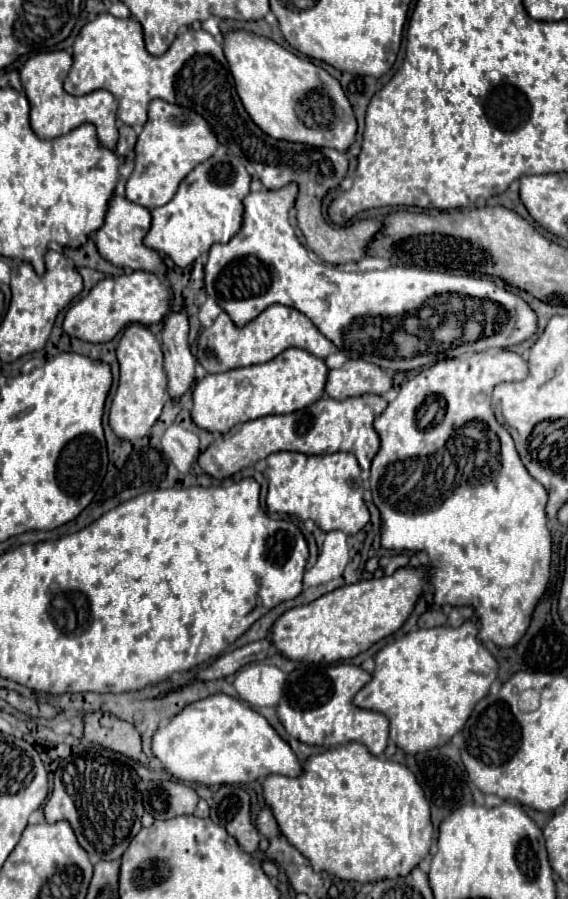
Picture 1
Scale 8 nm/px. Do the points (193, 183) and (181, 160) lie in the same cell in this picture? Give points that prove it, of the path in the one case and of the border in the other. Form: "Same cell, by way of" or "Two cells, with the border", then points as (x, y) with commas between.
Two cells, with the border (150, 210), (166, 205), (175, 196), (181, 181), (197, 165), (216, 155)

